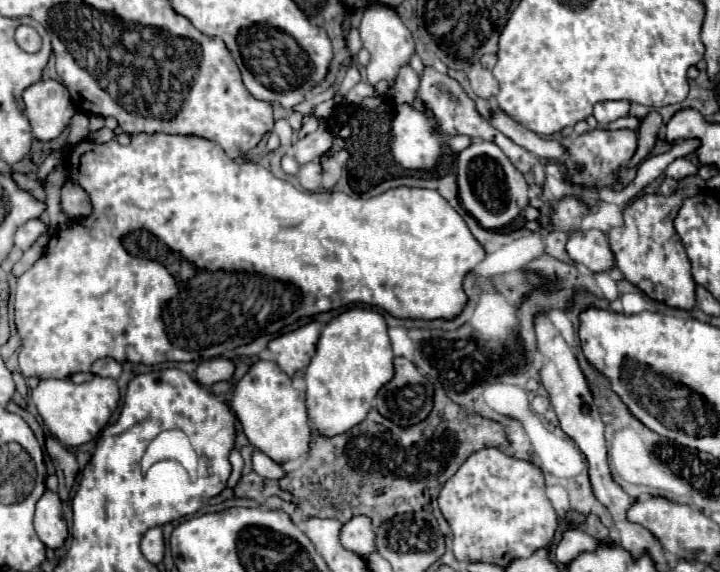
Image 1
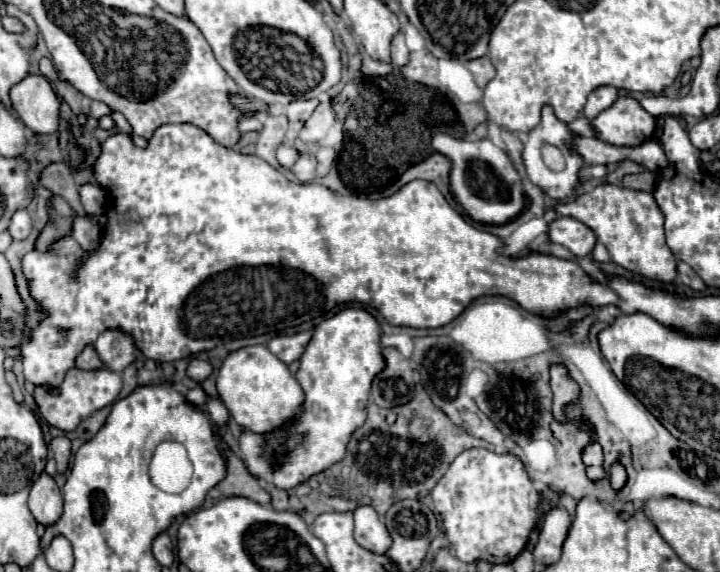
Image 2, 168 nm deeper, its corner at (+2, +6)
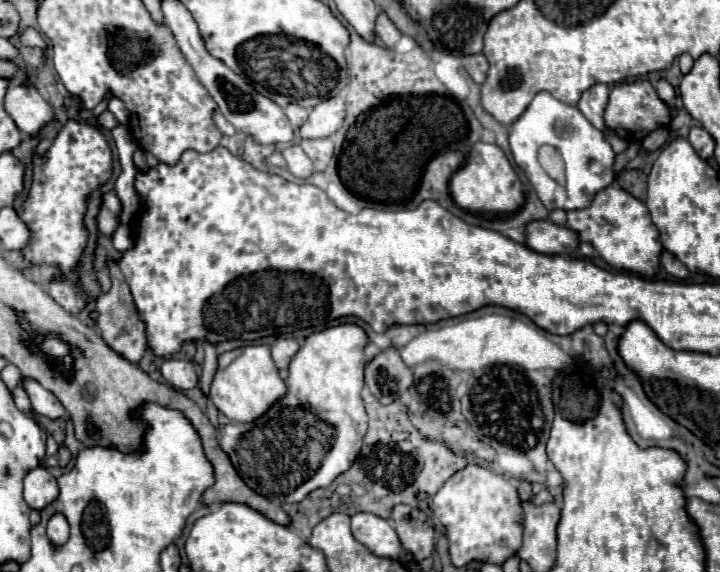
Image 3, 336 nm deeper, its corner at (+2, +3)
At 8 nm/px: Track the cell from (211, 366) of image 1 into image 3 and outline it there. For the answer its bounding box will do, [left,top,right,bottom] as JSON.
[161,360,199,390]

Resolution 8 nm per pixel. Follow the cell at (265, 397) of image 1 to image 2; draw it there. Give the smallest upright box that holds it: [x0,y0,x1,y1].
[217,345,303,433]

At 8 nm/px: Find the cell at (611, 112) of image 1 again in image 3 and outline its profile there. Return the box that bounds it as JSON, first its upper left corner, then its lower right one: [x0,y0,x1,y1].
[577,84,609,130]

